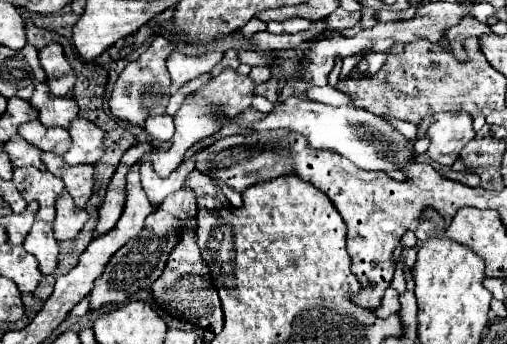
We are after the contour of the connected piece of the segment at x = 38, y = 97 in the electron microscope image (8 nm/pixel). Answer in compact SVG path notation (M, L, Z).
M45 83L35 87L29 103L39 109L39 121L43 121L47 127L57 125L69 129L71 121L79 113L79 105L73 97L55 97Z

